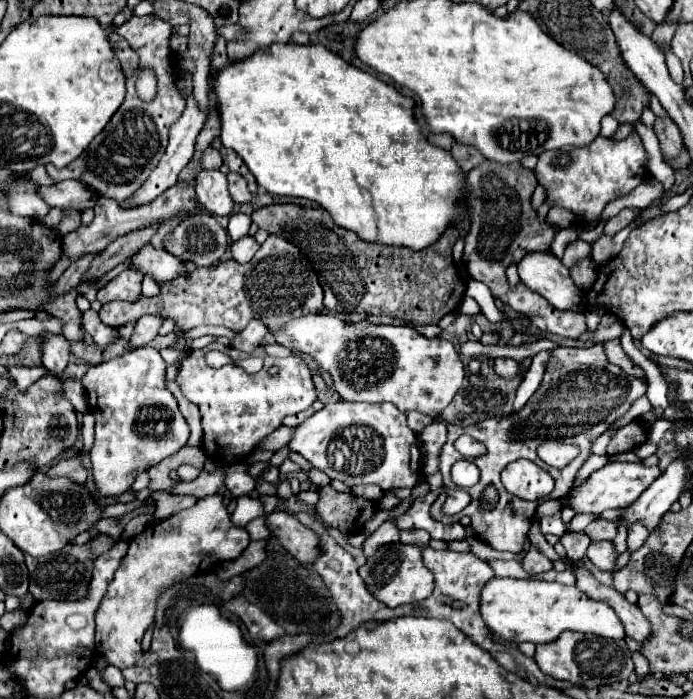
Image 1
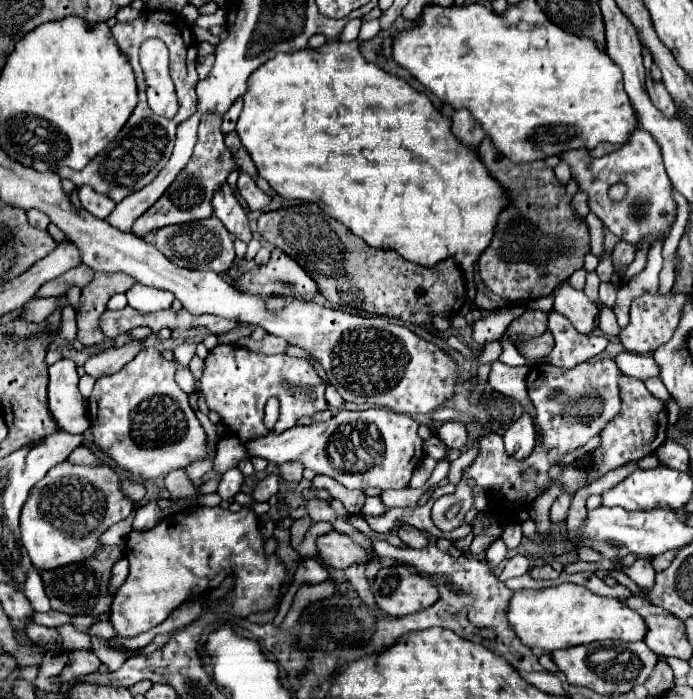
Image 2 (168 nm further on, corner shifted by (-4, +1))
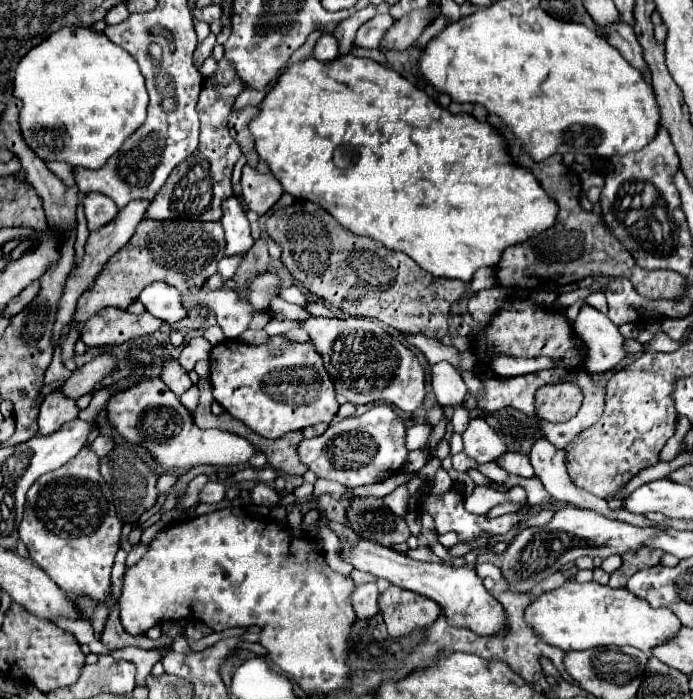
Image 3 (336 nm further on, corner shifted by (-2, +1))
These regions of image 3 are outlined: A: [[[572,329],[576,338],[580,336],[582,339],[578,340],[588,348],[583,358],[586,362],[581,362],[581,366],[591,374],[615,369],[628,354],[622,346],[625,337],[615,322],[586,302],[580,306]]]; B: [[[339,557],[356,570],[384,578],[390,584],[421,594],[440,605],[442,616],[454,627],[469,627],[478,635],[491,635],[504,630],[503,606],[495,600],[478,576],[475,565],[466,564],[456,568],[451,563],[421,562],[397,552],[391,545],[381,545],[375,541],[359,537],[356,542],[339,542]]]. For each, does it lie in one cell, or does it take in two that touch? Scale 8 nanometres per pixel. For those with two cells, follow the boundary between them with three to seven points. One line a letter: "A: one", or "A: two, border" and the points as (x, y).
A: one
B: one

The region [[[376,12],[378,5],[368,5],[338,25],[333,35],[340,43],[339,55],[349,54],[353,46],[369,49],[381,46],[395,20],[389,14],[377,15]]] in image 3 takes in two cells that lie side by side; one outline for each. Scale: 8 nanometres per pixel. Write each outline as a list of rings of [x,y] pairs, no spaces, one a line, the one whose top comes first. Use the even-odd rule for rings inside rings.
[[[368,5],[367,8],[359,10],[354,15],[349,16],[345,21],[338,25],[333,35],[340,43],[339,55],[349,54],[356,37],[356,33],[362,24],[374,18],[378,12],[378,5]]]
[[[376,15],[368,22],[365,22],[360,26],[353,43],[355,47],[361,48],[379,48],[381,46],[382,39],[385,39],[386,32],[393,27],[395,23],[394,18],[388,15]]]

